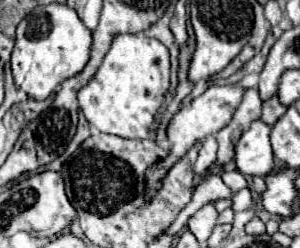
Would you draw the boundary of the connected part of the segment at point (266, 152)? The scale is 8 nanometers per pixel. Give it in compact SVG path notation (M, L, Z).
M253 121L235 147L235 163L245 177L267 175L273 169L273 151L269 145L271 127L263 121Z

